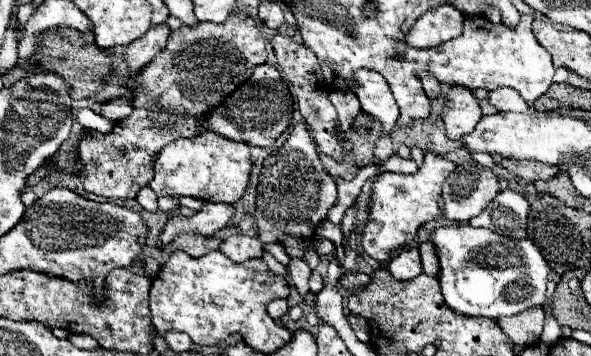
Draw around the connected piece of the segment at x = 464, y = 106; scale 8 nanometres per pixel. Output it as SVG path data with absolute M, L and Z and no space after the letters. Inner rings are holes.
M453 86L447 92L445 102L443 102L441 120L445 124L445 132L447 132L449 140L459 140L465 134L473 132L473 128L481 116L483 114L481 114L479 102L471 90Z

